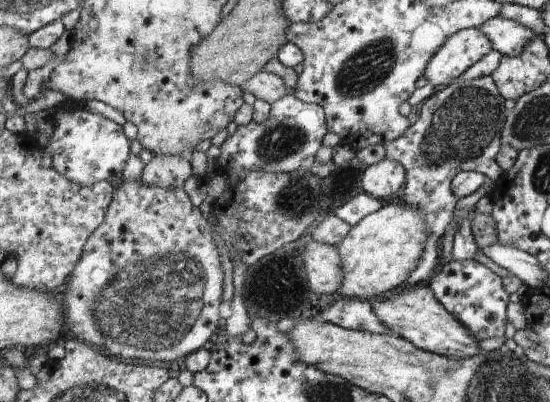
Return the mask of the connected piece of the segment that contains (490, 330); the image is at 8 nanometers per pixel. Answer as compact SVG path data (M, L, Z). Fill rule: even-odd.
M452 260L440 265L440 270L428 283L433 289L434 296L463 322L476 340L486 338L505 338L506 308L510 304L510 293L502 286L502 277L492 272L488 266L476 260Z

